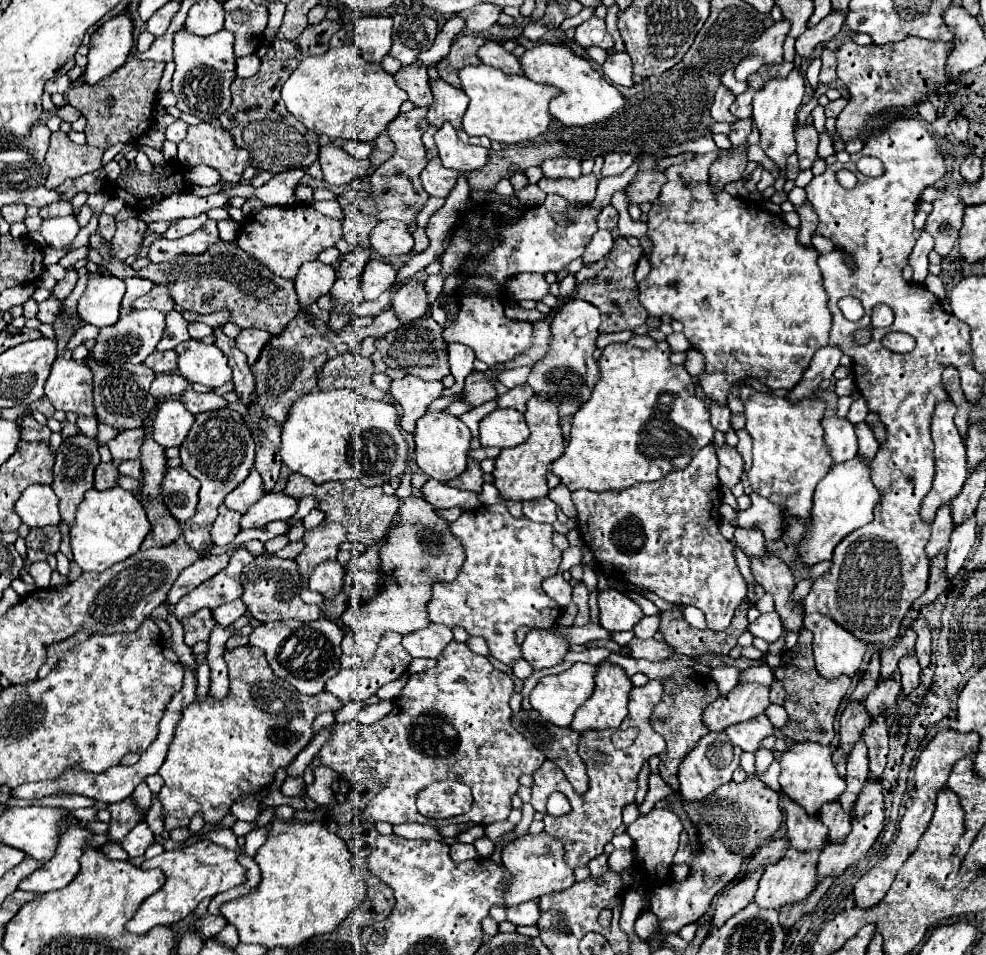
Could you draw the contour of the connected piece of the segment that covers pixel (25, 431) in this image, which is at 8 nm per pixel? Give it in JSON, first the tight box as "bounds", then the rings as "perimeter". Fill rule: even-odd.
{"bounds":[22,416,51,442],"perimeter":[[[32,416],[22,422],[22,440],[30,442],[48,442],[51,430],[44,424],[38,424]]]}

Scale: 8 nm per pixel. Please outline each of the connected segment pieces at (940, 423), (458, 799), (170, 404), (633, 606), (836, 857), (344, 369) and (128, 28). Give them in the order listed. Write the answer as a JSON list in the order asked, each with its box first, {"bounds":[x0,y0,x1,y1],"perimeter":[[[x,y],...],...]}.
[{"bounds":[922,400,968,522],"perimeter":[[[950,400],[942,402],[936,406],[934,416],[932,416],[932,440],[934,440],[934,456],[936,456],[936,476],[934,476],[934,486],[928,492],[928,496],[922,502],[922,520],[932,522],[936,516],[936,510],[944,504],[952,504],[952,500],[960,494],[960,488],[964,486],[964,480],[968,478],[968,468],[966,468],[966,452],[964,452],[964,440],[958,434],[954,426],[954,414],[956,408]]]},{"bounds":[416,782,472,818],"perimeter":[[[436,782],[418,794],[416,806],[426,818],[452,818],[472,808],[472,794],[460,782]]]},{"bounds":[154,398,194,446],"perimeter":[[[168,398],[160,404],[154,420],[154,440],[164,446],[180,446],[192,428],[194,414],[180,404],[178,398]]]},{"bounds":[598,590,644,632],"perimeter":[[[618,590],[600,592],[598,606],[600,606],[600,624],[612,632],[632,630],[644,618],[640,606]]]},{"bounds":[818,774,884,882],"perimeter":[[[868,774],[868,784],[862,788],[858,802],[856,802],[856,812],[852,818],[852,832],[846,836],[844,844],[826,844],[826,848],[820,854],[818,860],[818,882],[822,882],[828,876],[842,876],[844,870],[848,866],[852,866],[854,862],[858,862],[874,844],[876,836],[882,830],[882,822],[884,822],[884,800],[882,800],[882,792],[880,792],[880,784],[878,784],[878,776]]]},{"bounds":[318,352,384,398],"perimeter":[[[344,352],[340,356],[330,358],[324,364],[324,370],[318,378],[320,390],[340,390],[352,388],[364,398],[384,398],[382,390],[372,386],[370,376],[374,374],[374,366],[370,358],[358,356],[358,352]]]},{"bounds":[82,14,132,84],"perimeter":[[[120,14],[104,22],[92,34],[88,64],[82,74],[82,82],[98,84],[100,80],[106,80],[128,60],[132,44],[132,20],[128,14]]]}]

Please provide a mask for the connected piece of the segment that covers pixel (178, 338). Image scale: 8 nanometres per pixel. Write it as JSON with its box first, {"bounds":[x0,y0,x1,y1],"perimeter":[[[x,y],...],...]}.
{"bounds":[156,310,188,350],"perimeter":[[[176,310],[166,314],[166,328],[164,328],[164,336],[158,342],[156,350],[170,350],[176,348],[176,344],[182,344],[184,340],[188,340],[188,322],[184,320],[184,316]]]}

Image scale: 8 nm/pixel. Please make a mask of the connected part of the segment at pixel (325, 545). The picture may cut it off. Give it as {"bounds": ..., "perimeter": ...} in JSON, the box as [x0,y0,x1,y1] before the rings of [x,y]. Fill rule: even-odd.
{"bounds":[282,472,398,580],"perimeter":[[[294,472],[294,474],[290,474],[282,492],[296,500],[302,500],[304,496],[314,496],[318,502],[316,508],[326,514],[324,522],[320,522],[318,528],[306,530],[306,534],[302,538],[304,550],[294,558],[302,580],[310,580],[312,568],[316,568],[316,564],[322,564],[324,560],[336,560],[336,554],[340,552],[342,542],[378,542],[384,536],[386,528],[390,526],[394,512],[398,510],[396,496],[386,496],[380,486],[366,488],[366,486],[358,484],[356,480],[312,484],[312,480]]]}

